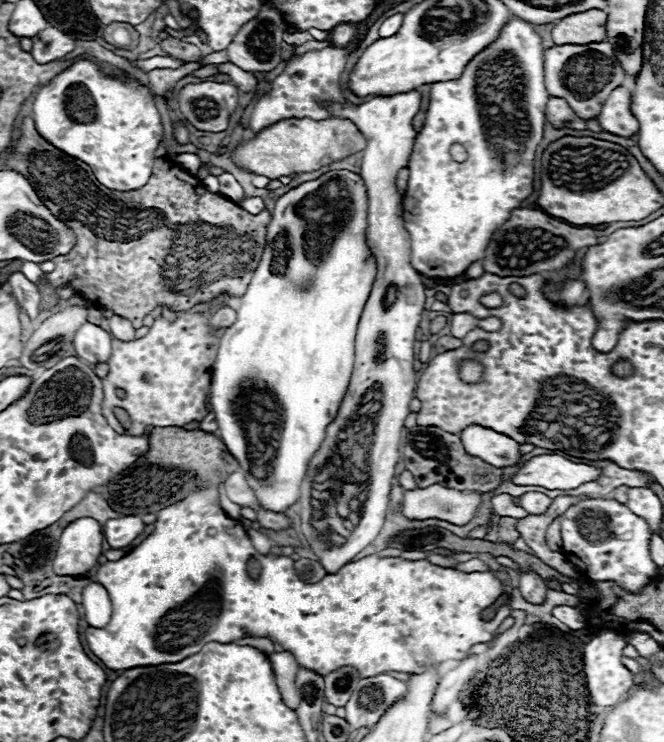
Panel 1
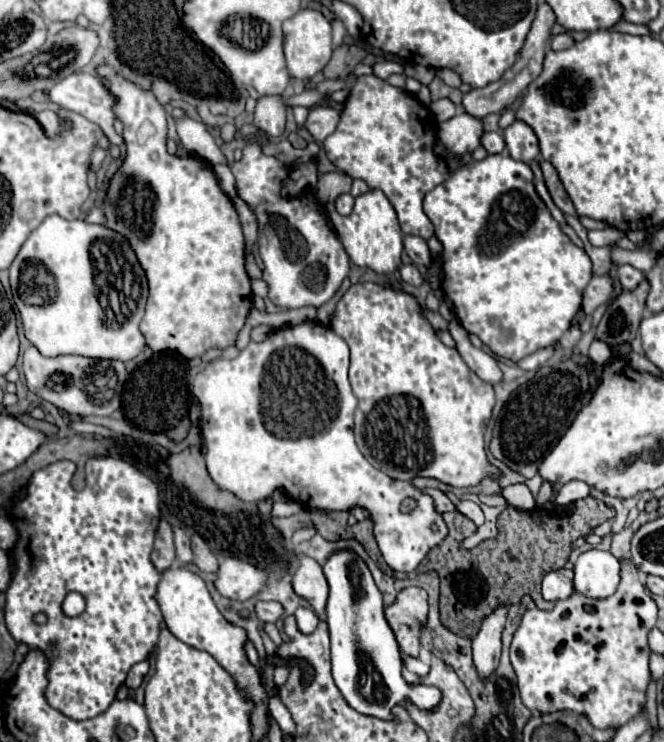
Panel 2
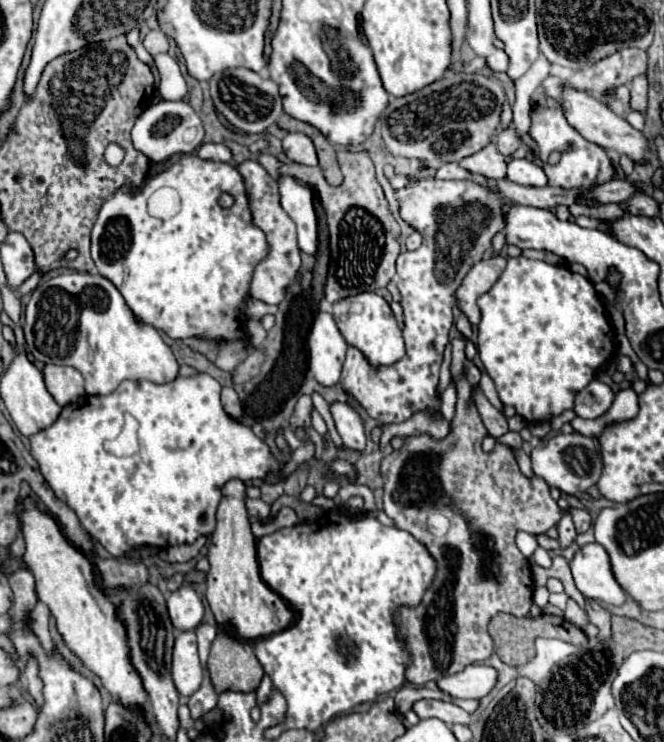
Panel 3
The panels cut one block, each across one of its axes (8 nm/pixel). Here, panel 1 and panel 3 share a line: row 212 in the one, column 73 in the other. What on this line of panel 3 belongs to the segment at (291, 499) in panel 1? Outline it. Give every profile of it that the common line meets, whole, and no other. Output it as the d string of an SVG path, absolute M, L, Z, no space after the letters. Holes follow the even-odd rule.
M70 272L56 278L42 278L26 304L24 336L36 360L76 368L84 376L86 394L110 394L118 388L120 380L174 380L178 376L178 362L160 334L152 326L140 326L118 288L100 274Z

